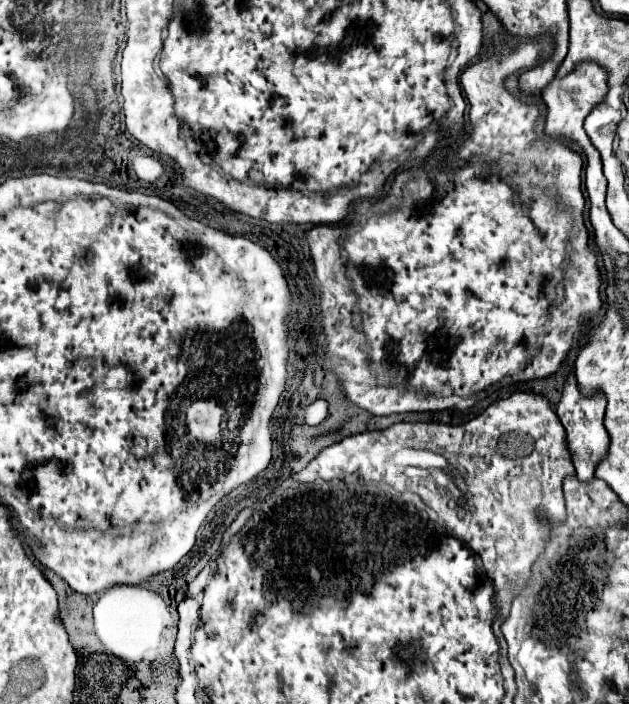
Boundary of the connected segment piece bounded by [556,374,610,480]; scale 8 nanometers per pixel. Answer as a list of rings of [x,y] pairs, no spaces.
[[[574,374],[568,376],[566,384],[564,384],[564,390],[562,390],[562,398],[556,406],[556,414],[566,430],[566,444],[568,444],[568,450],[572,454],[572,462],[574,462],[574,468],[576,468],[576,478],[578,480],[590,480],[594,478],[594,468],[596,464],[600,462],[600,458],[604,456],[604,452],[608,450],[608,432],[602,424],[604,420],[604,408],[606,408],[606,400],[604,396],[582,396],[578,392],[578,386],[576,386],[576,378]]]

